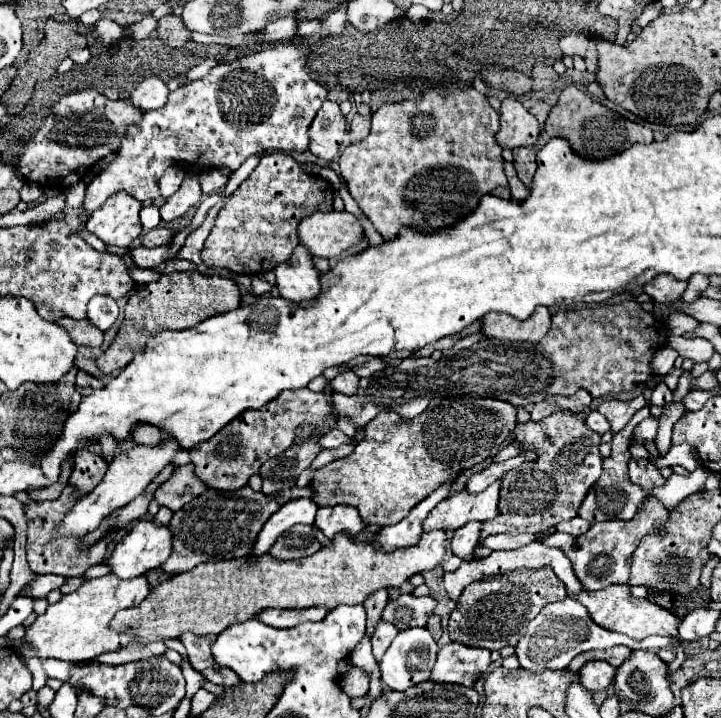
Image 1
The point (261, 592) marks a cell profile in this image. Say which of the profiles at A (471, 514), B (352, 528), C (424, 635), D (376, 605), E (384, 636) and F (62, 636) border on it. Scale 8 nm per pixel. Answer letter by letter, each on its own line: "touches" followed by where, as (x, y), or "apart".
A: touches (434, 530)
B: touches (343, 534)
C: apart
D: touches (375, 592)
E: apart
F: touches (123, 609)

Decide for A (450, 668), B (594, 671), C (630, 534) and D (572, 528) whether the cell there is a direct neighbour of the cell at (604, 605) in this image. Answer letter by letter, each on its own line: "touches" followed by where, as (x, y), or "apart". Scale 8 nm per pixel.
A: apart
B: apart
C: touches (605, 587)
D: apart

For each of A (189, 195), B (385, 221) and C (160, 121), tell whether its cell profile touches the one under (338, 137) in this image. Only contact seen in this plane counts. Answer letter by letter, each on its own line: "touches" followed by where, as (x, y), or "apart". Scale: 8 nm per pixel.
A: apart
B: touches (340, 150)
C: touches (311, 123)

